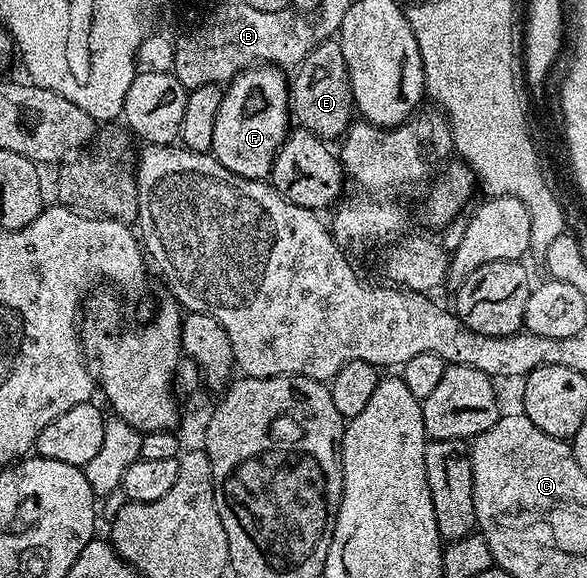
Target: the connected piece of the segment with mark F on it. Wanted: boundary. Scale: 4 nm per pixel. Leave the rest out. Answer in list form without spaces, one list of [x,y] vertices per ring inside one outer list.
[[[254,64],[240,70],[224,87],[225,95],[215,115],[215,136],[212,155],[231,172],[244,178],[265,180],[273,173],[273,161],[279,148],[285,142],[285,136],[291,129],[291,109],[289,106],[290,79],[285,78],[286,71],[272,64]]]

